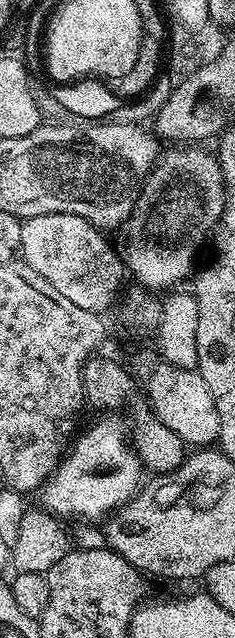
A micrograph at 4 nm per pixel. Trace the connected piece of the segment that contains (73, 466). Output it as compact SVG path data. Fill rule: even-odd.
M118 416L101 417L103 418L96 425L89 426L87 430L84 428L74 438L63 462L57 466L51 478L42 485L42 508L49 513L54 513L56 518L76 517L79 521L100 520L99 522L102 522L120 505L126 505L141 488L145 470L135 453L132 442L125 439L125 425L123 429L122 423L115 418Z

